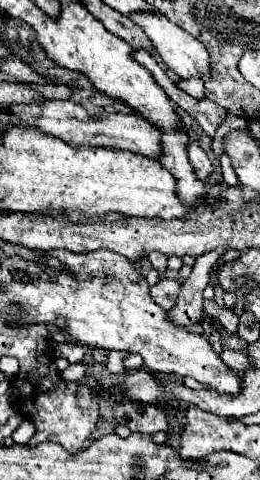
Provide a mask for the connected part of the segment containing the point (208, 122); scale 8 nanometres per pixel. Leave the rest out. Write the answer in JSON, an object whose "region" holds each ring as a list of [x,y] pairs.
{"region":[[[136,49],[136,51],[132,53],[132,57],[134,57],[142,67],[146,67],[146,69],[152,73],[154,81],[164,89],[164,93],[166,93],[174,103],[178,103],[188,115],[192,115],[192,117],[198,121],[198,125],[204,129],[206,135],[214,137],[216,127],[218,127],[218,125],[224,121],[224,117],[228,115],[228,111],[226,111],[224,107],[220,107],[220,105],[216,105],[216,103],[212,103],[212,101],[208,101],[208,99],[194,99],[194,97],[190,97],[186,91],[182,91],[180,87],[176,87],[176,83],[174,83],[174,81],[166,75],[166,71],[156,63],[156,59],[150,55],[148,49]]]}

